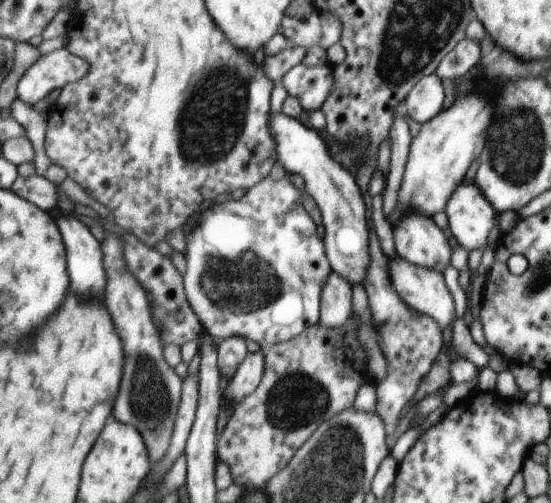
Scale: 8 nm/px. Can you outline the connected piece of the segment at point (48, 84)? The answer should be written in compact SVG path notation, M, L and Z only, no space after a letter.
M65 47L39 59L19 81L17 96L22 103L34 106L48 96L54 88L61 90L69 83L88 75L91 64L71 54Z

